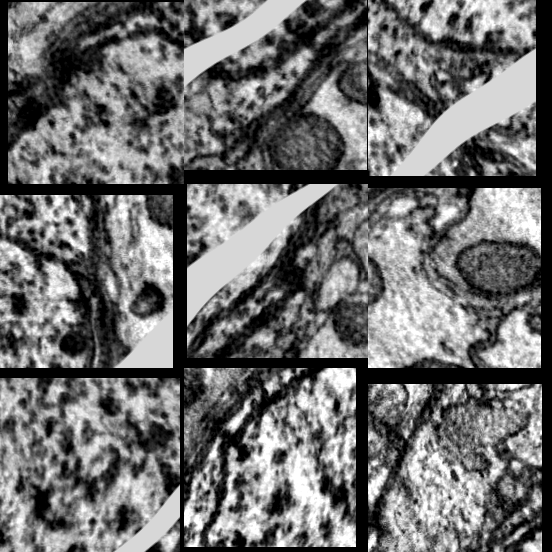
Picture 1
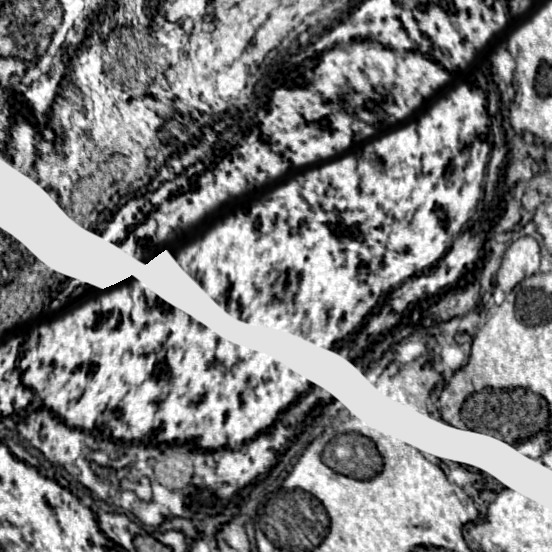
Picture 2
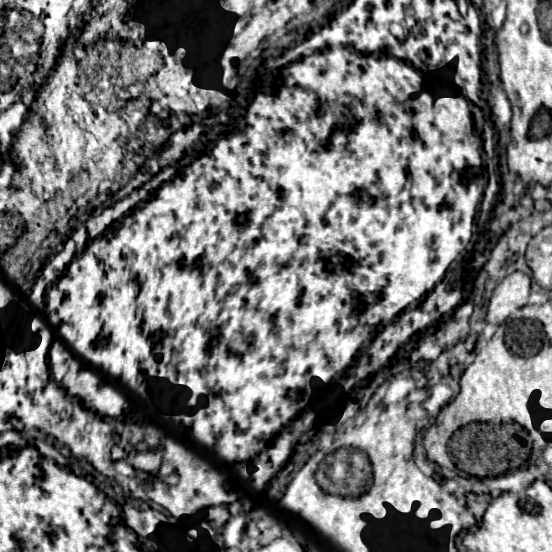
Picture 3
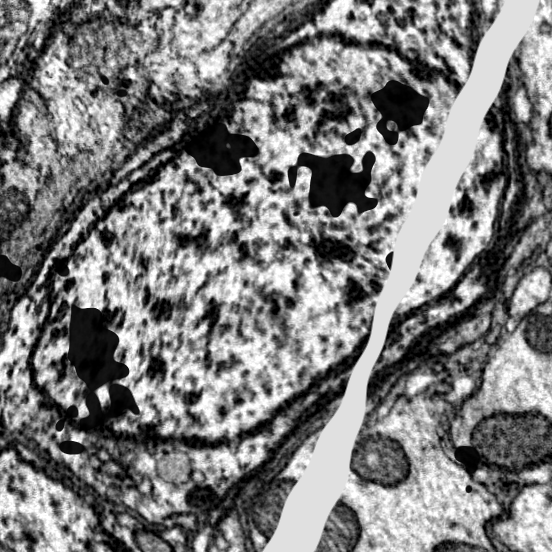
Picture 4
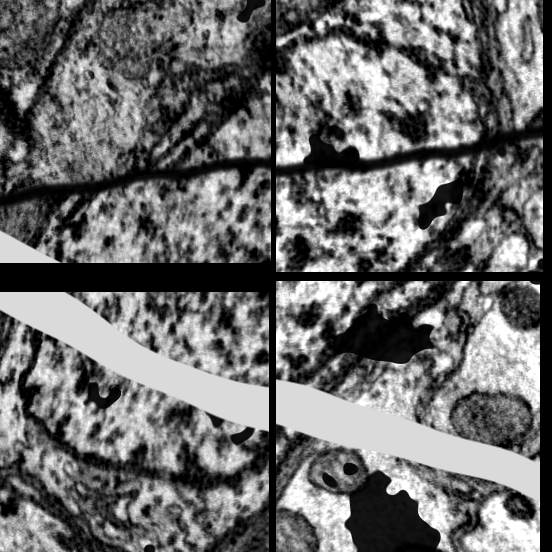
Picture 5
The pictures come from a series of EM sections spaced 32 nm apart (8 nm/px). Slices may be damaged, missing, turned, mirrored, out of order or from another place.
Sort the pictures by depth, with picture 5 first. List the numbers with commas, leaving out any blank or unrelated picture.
5, 1, 3, 4, 2

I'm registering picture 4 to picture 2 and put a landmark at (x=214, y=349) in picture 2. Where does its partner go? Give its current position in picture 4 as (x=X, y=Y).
(x=207, y=347)

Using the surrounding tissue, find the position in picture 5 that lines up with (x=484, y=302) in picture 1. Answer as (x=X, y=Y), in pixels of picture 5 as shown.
(x=465, y=485)

